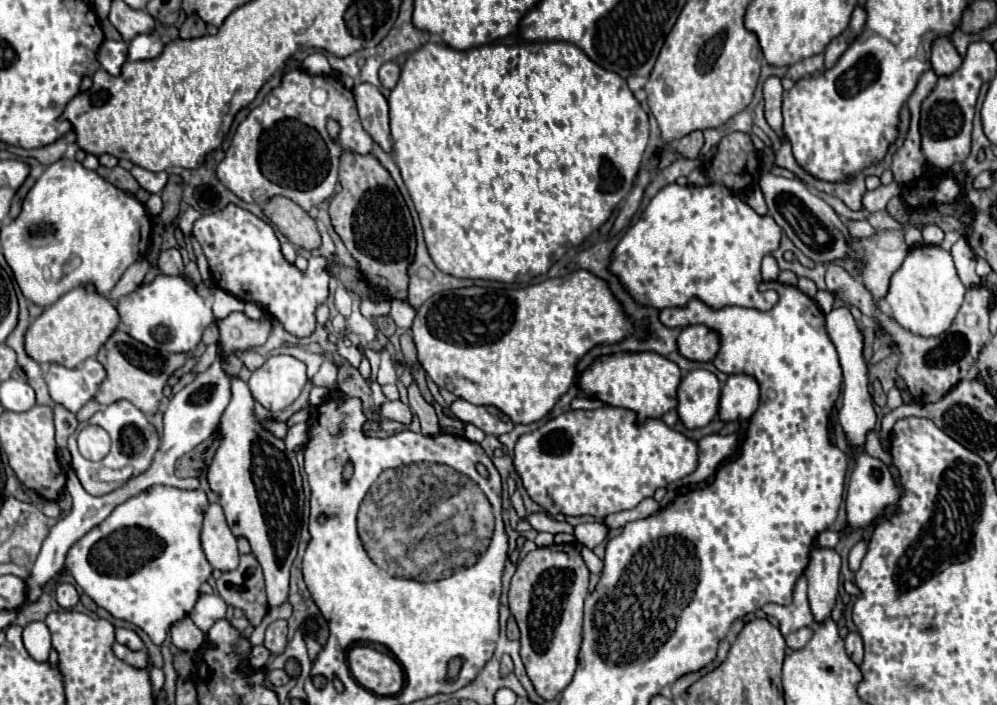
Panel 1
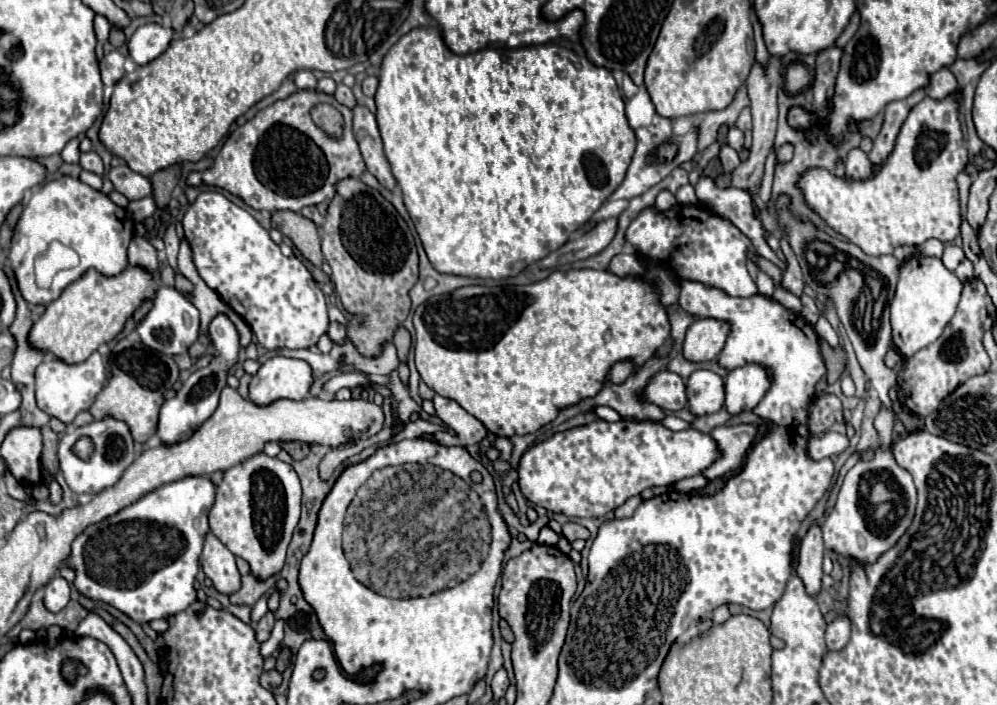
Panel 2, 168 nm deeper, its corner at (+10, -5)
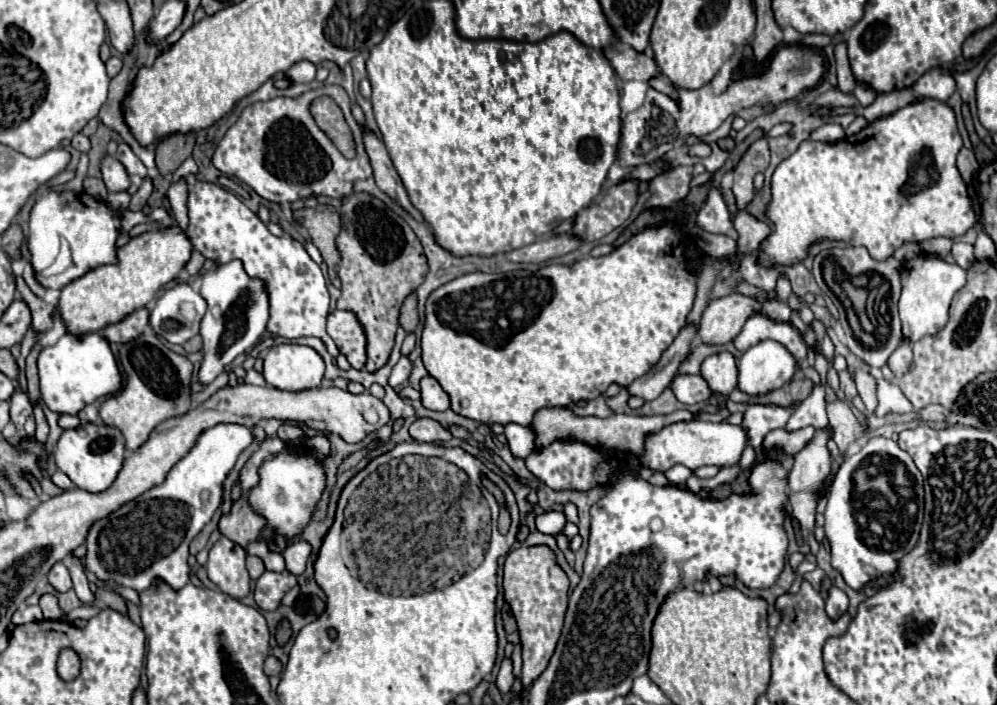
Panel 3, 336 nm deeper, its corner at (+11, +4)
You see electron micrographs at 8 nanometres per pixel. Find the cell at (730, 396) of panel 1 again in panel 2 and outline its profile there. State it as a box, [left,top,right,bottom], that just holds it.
[725,365,769,415]

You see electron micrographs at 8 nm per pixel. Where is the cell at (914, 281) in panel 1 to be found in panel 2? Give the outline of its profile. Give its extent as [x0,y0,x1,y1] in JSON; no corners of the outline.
[891,253,963,357]

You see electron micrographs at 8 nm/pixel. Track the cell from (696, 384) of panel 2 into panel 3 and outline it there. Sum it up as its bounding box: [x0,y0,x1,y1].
[702,352,736,394]

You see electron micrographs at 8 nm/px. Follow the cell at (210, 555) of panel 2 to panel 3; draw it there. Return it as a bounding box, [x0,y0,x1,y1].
[208,536,250,600]

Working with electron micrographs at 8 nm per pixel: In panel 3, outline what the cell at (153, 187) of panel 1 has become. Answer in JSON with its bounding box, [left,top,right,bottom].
[100,156,130,192]

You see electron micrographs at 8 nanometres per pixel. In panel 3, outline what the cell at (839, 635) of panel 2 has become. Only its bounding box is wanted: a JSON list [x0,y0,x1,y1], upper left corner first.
[826,586,848,618]

